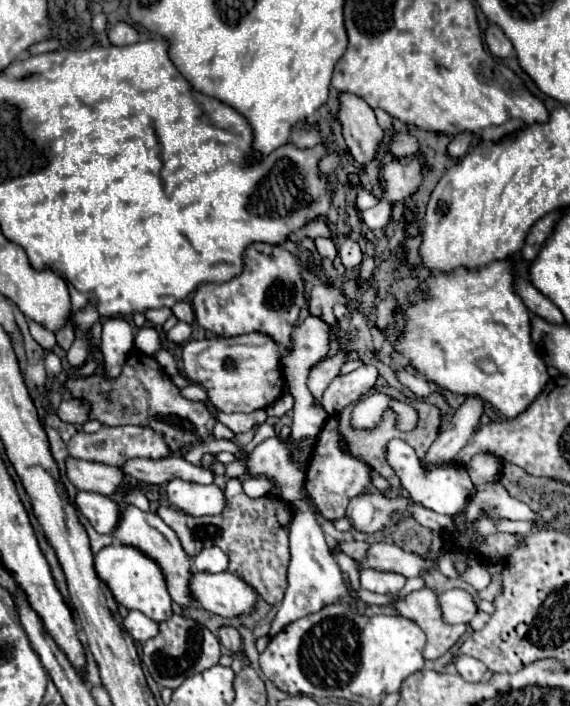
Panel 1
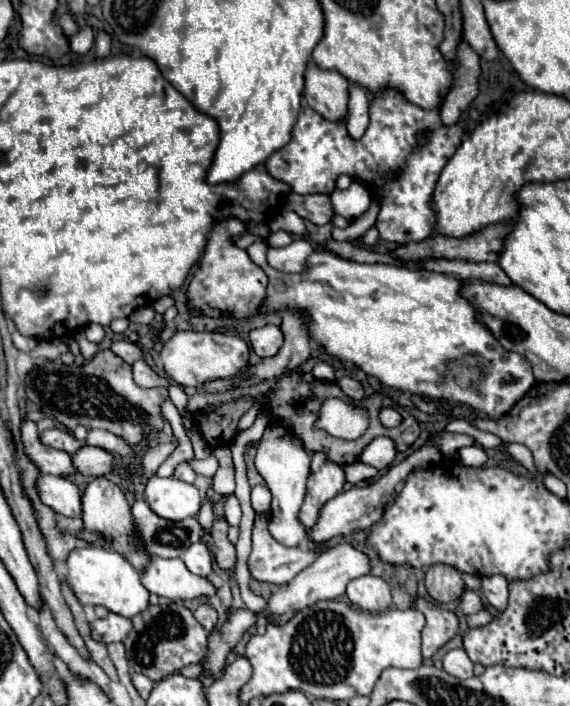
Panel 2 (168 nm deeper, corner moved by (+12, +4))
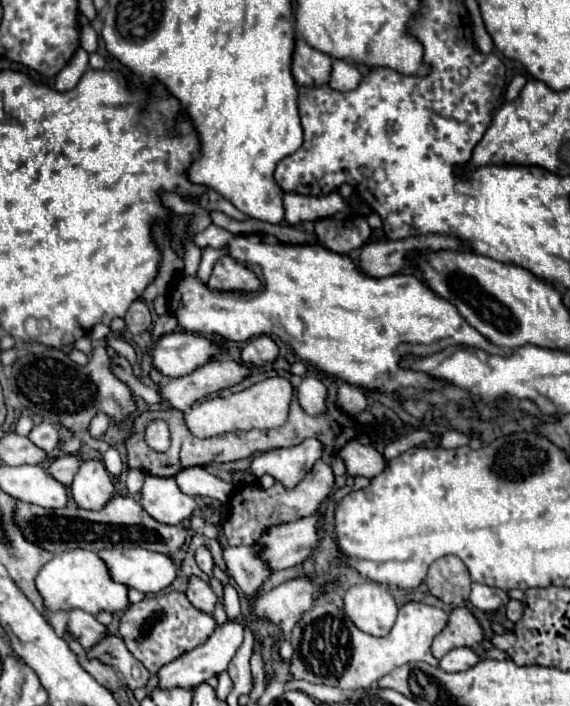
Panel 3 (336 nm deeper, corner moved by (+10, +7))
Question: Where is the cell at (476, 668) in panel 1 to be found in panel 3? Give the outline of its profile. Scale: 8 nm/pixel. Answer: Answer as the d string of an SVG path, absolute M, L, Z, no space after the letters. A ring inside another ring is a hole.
M456 647L440 659L440 667L448 673L458 673L458 671L468 671L478 661L480 657L470 647Z

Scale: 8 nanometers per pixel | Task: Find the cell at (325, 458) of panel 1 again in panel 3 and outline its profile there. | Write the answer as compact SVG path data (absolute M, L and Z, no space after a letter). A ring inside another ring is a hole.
M318 459L314 469L294 489L284 489L278 483L274 483L266 491L260 489L258 485L246 485L246 483L236 485L230 499L230 517L222 523L222 533L226 535L228 545L250 545L264 533L264 529L316 513L320 503L332 493L332 489L334 489L334 473L324 459Z

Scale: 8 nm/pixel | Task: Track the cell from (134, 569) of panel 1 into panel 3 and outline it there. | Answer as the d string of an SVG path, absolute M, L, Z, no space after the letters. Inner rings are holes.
M72 549L50 559L40 569L36 577L36 587L44 597L44 605L48 607L48 611L70 611L78 607L96 615L98 611L116 613L116 611L126 611L130 607L128 601L130 587L116 583L110 575L110 569L98 557L98 553L86 549Z

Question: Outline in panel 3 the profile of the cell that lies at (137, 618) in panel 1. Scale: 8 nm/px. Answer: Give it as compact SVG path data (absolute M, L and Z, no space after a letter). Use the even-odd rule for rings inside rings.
M72 609L68 613L68 631L78 637L84 649L92 649L108 635L106 625L102 625L92 613L86 613L82 609Z

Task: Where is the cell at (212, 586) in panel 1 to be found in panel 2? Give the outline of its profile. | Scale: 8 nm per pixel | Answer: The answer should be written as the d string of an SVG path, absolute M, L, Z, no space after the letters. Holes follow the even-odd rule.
M152 558L152 564L140 572L140 580L150 594L170 600L192 600L200 596L212 596L214 586L202 576L192 574L180 558Z

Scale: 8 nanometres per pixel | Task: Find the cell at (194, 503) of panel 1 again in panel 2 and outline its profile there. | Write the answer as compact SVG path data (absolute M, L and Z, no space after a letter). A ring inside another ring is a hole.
M152 476L146 482L146 502L164 520L184 520L200 510L200 494L196 486L176 478Z

